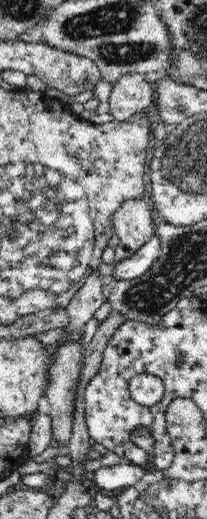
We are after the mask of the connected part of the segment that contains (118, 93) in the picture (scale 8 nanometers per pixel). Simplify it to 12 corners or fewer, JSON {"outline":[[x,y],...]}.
{"outline":[[128,74],[113,83],[110,113],[119,122],[153,103],[151,82]]}

